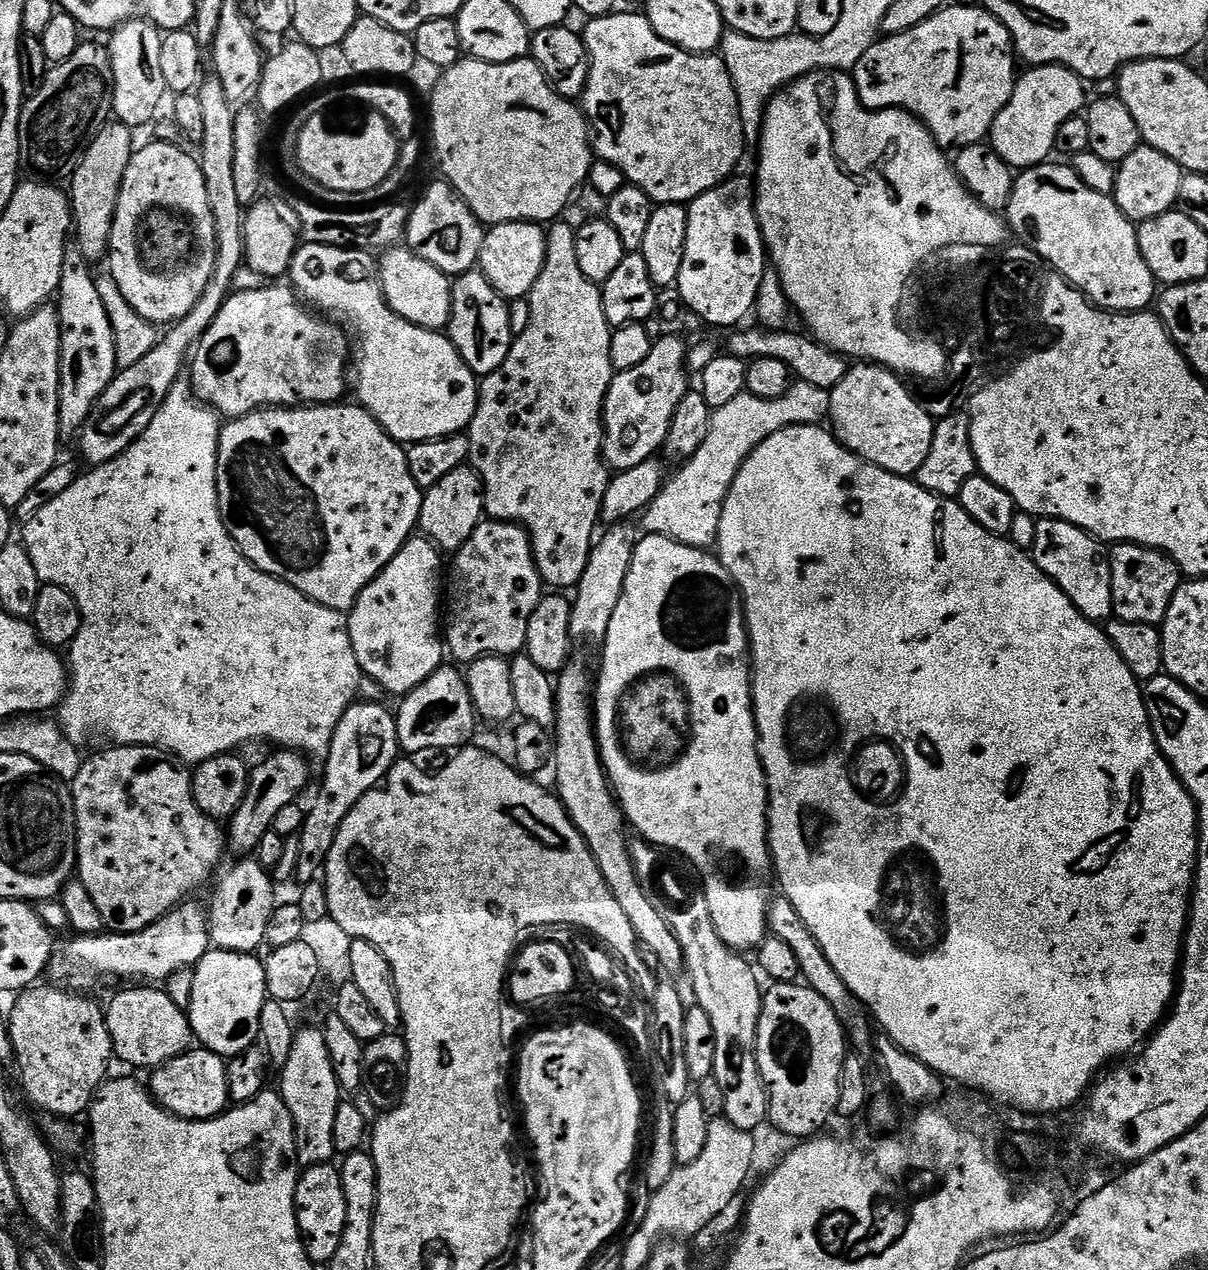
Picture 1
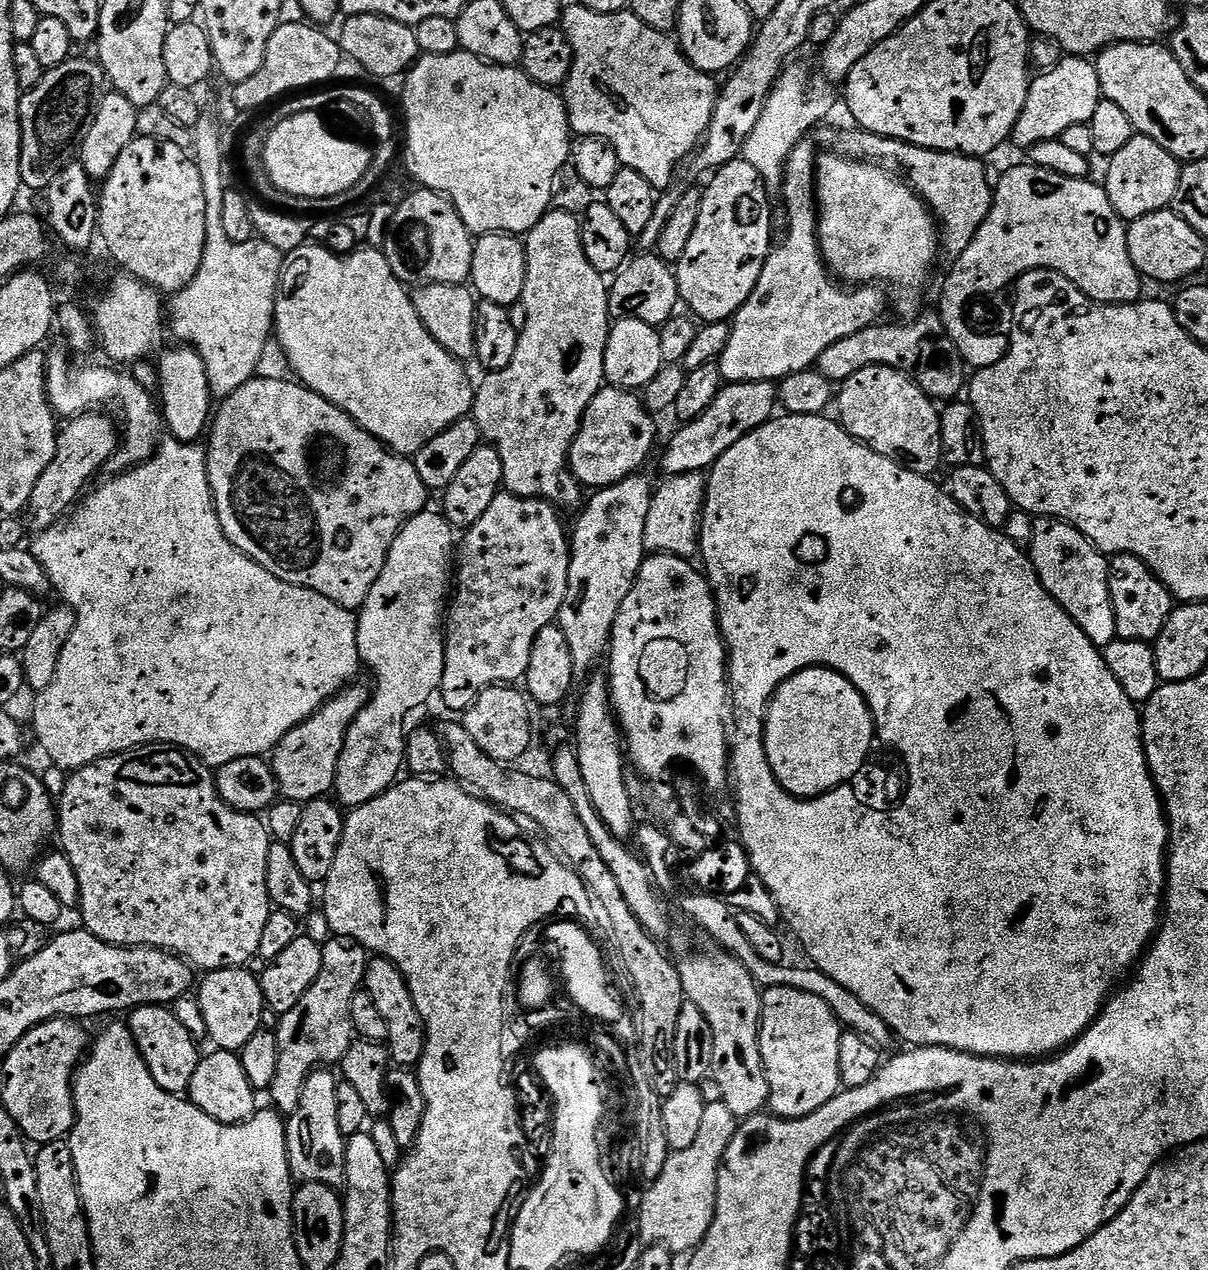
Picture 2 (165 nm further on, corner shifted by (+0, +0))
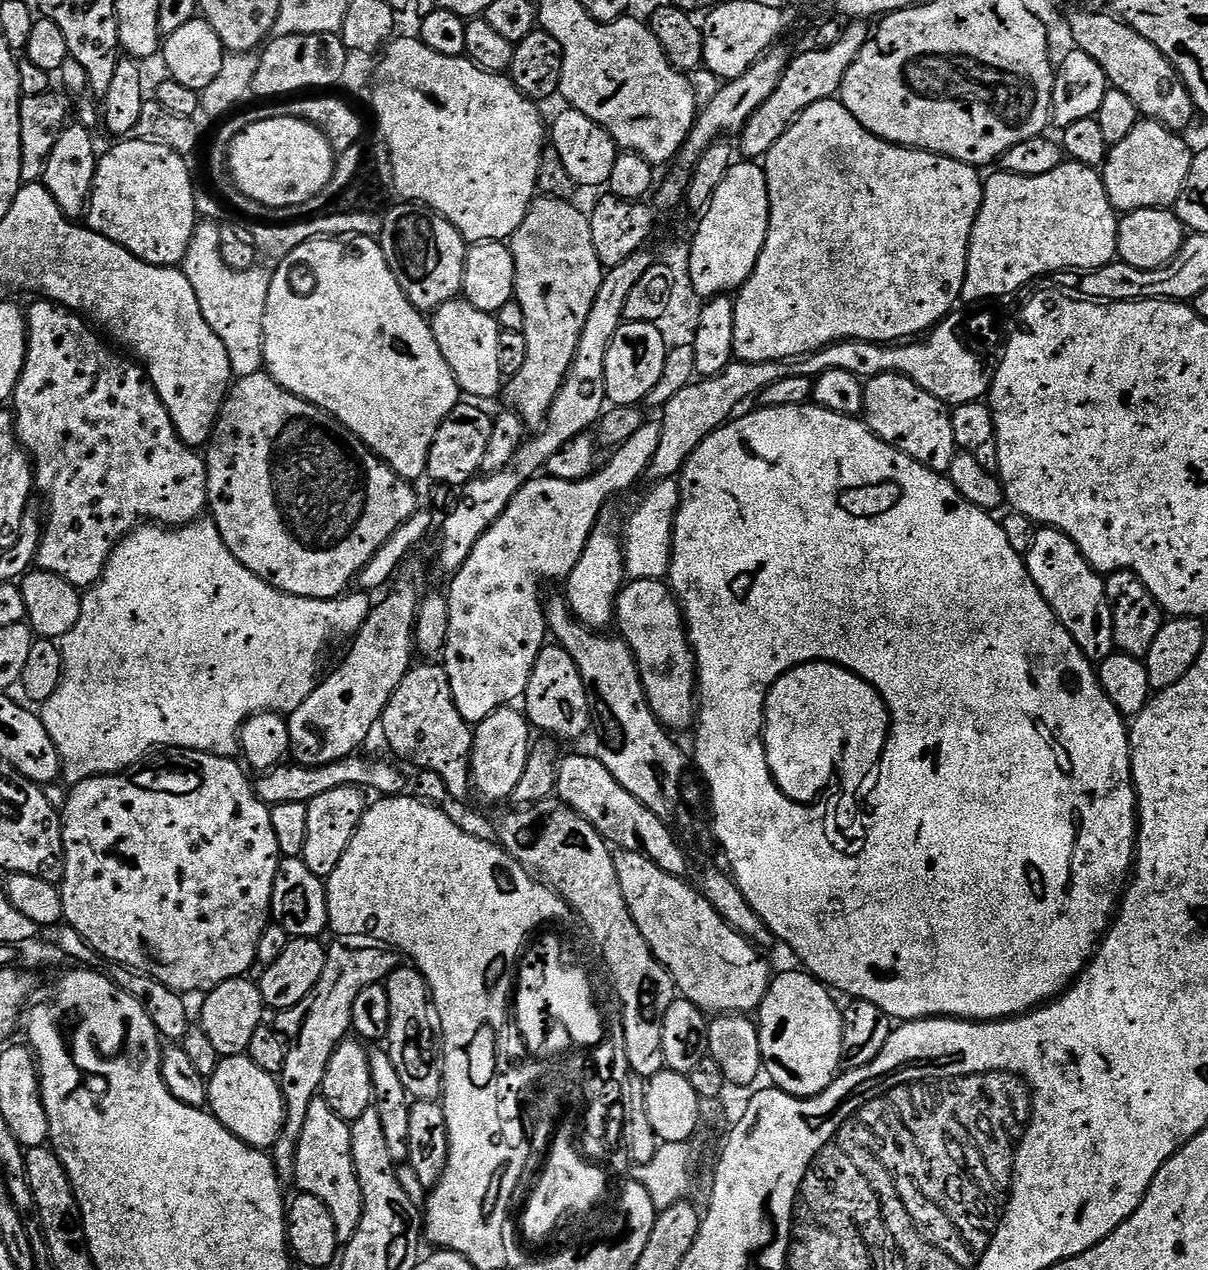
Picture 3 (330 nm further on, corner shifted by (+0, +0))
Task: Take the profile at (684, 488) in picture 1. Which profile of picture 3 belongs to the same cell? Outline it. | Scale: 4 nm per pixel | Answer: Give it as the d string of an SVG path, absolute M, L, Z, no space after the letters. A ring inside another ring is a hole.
M658 480L644 496L644 501L632 512L622 531L624 571L632 580L664 580L672 561L672 531L680 505L680 481Z

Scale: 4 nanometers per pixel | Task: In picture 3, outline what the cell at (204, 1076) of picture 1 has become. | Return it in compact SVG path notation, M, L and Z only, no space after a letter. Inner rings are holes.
M245 1054L220 1058L207 1082L207 1107L219 1124L251 1148L270 1150L275 1146L284 1125L284 1099L277 1077L266 1074Z

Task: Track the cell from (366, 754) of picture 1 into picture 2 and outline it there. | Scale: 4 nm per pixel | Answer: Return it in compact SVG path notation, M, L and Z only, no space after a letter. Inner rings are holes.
M425 510L407 520L390 546L382 574L378 574L378 582L374 582L366 602L358 609L358 654L367 671L369 668L376 675L376 692L374 688L368 705L358 714L358 718L354 718L338 758L334 796L345 809L359 808L397 783L400 768L402 772L406 764L404 719L439 693L444 673L446 601L450 596L450 577L454 572L452 535L452 525L439 511Z

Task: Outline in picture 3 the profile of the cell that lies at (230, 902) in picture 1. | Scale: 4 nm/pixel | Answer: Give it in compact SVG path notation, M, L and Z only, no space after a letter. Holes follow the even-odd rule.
M169 748L157 751L111 776L95 776L83 780L67 793L67 800L60 818L64 839L64 878L59 881L60 897L64 907L64 920L105 961L122 964L134 972L152 976L179 994L200 992L207 994L222 982L243 977L251 964L257 963L258 938L270 923L274 874L281 862L278 838L274 838L274 826L270 822L269 805L256 797L253 781L236 765L235 759L216 756L212 752L196 752L193 749Z

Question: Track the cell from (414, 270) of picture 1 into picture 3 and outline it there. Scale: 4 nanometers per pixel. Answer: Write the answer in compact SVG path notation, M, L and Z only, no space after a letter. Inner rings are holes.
M463 298L438 306L430 316L434 342L438 342L446 366L450 366L461 393L476 402L499 397L506 380L502 366L498 366L498 338L502 325L496 320L499 319L493 313L478 310L478 306L470 306L470 302Z

